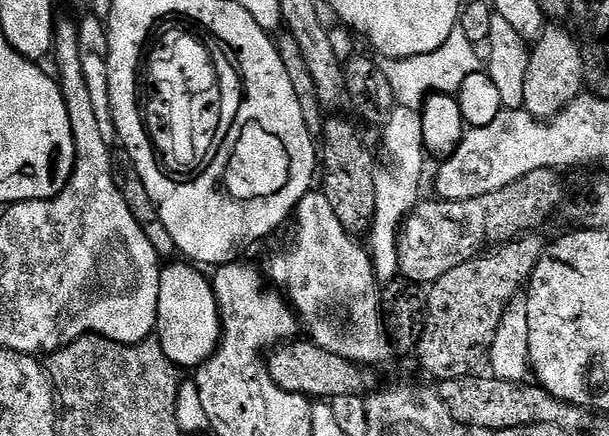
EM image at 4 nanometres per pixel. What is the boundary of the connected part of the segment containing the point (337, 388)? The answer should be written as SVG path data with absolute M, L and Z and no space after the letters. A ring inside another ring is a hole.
M289 340L275 347L267 355L268 374L274 380L274 384L278 384L278 388L291 394L303 394L309 400L331 400L347 394L363 395L369 389L369 371L359 362L334 356L334 352L326 352L326 348L317 346L311 340L300 341Z

